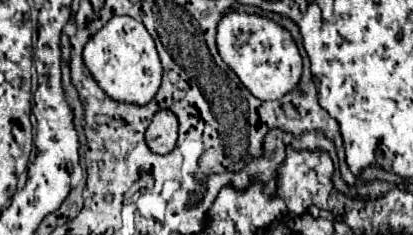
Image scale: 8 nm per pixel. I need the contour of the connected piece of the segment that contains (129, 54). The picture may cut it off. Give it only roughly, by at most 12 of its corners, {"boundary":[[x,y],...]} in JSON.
{"boundary":[[114,16],[84,64],[116,102],[146,106],[162,82],[148,30]]}

